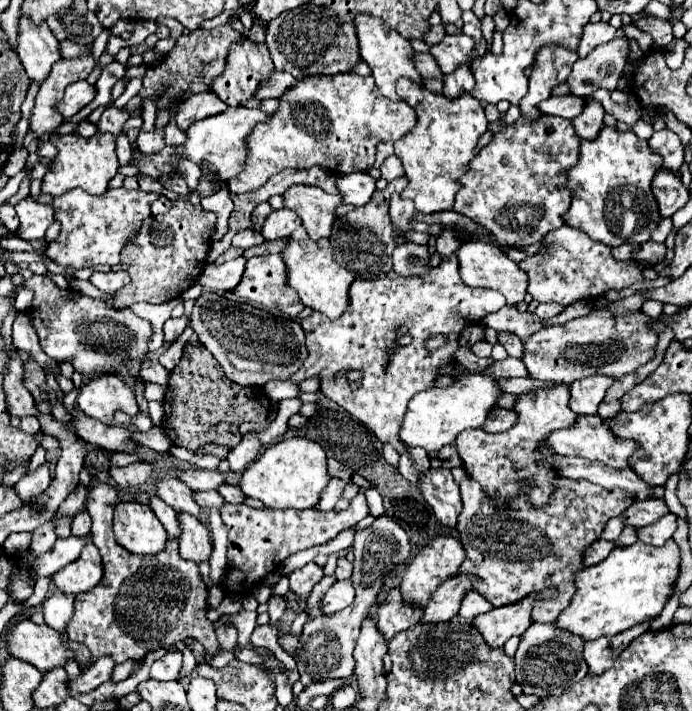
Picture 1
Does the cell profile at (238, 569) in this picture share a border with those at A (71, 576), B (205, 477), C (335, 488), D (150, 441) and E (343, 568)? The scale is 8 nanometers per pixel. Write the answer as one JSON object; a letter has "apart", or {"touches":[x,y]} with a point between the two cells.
{"A":"apart","B":"apart","C":{"touches":[323,511]},"D":"apart","E":"apart"}

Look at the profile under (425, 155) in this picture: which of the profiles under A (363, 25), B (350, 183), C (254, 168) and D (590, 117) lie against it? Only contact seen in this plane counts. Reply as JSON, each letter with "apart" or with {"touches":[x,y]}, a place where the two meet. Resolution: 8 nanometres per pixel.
{"A":{"touches":[406,78]},"B":"apart","C":{"touches":[415,117]},"D":"apart"}

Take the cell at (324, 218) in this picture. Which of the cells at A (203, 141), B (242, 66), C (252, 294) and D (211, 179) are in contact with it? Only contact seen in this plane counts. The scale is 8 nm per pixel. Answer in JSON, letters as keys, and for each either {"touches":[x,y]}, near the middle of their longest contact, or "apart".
{"A":"apart","B":"apart","C":"apart","D":"apart"}

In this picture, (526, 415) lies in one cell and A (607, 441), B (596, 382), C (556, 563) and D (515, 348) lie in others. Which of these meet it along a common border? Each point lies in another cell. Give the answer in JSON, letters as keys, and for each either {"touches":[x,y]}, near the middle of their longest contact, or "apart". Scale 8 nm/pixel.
{"A":{"touches":[555,430]},"B":{"touches":[569,400]},"C":{"touches":[513,497]},"D":"apart"}

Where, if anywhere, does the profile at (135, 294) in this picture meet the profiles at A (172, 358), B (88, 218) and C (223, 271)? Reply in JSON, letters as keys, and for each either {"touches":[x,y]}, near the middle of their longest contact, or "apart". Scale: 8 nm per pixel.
{"A":"apart","B":{"touches":[133,238]},"C":{"touches":[202,273]}}

